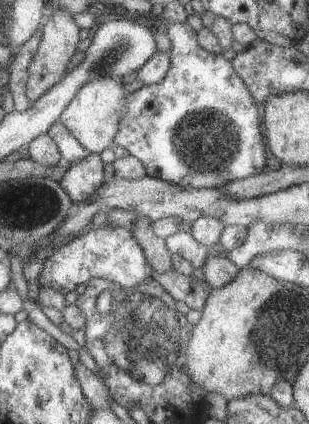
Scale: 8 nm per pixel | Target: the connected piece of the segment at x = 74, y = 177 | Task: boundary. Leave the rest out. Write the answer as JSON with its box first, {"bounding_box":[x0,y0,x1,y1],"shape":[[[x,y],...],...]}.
{"bounding_box":[61,153,107,204],"shape":[[[91,153],[91,156],[83,158],[83,161],[79,160],[71,165],[61,185],[74,203],[81,204],[81,202],[91,200],[99,192],[99,188],[103,188],[105,182],[107,178],[105,178],[103,158],[99,153]]]}

